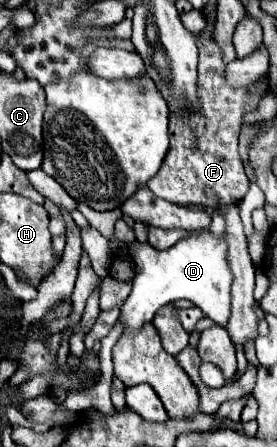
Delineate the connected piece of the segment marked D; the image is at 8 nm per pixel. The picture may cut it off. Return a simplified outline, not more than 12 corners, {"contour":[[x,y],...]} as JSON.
{"contour":[[226,234],[180,240],[168,250],[130,244],[134,288],[126,328],[190,300],[226,328]]}

